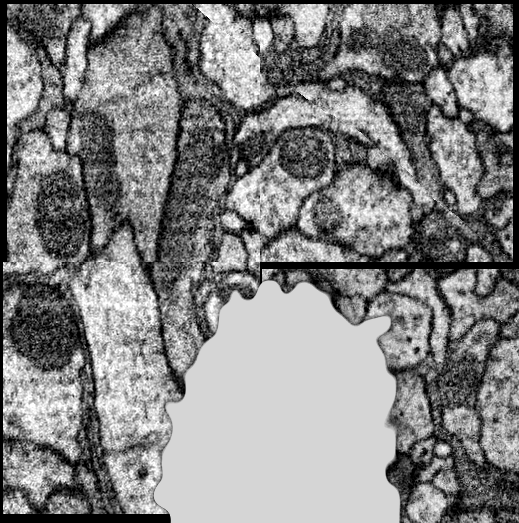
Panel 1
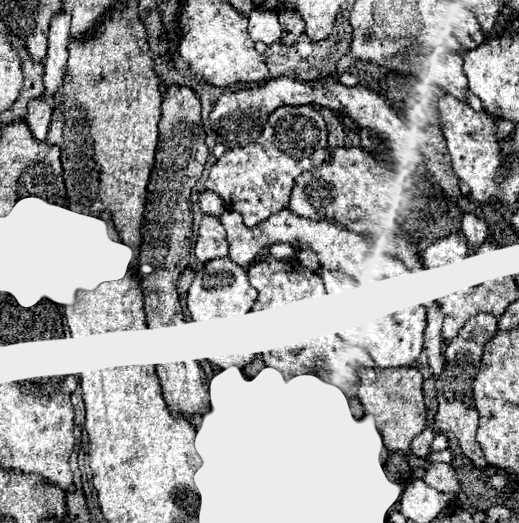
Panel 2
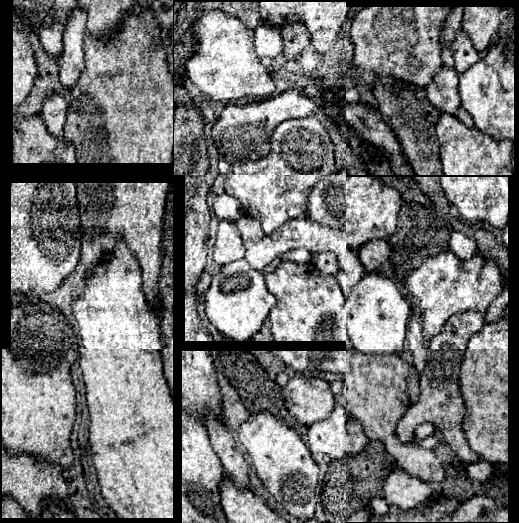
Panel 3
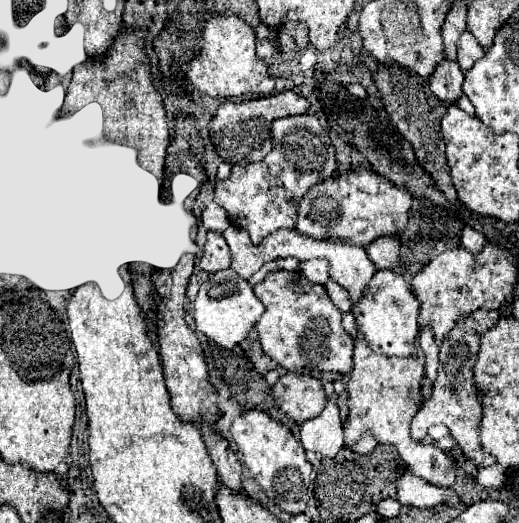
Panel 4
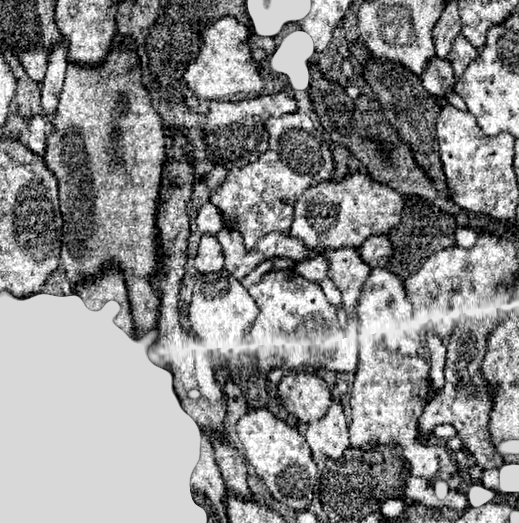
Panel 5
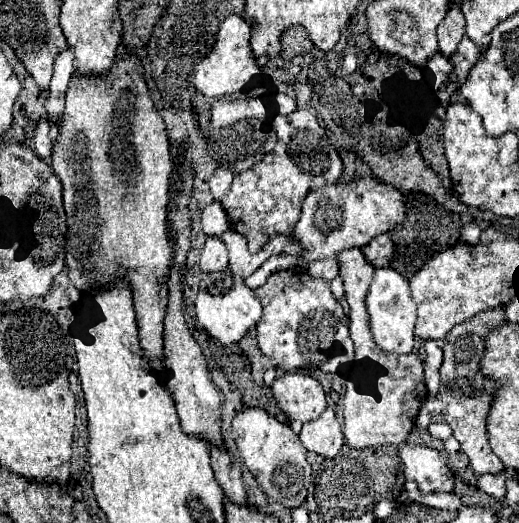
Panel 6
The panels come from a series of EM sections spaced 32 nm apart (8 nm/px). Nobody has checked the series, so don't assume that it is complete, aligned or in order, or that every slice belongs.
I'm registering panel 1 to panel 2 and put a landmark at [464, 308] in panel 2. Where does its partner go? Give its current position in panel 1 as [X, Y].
[469, 314]

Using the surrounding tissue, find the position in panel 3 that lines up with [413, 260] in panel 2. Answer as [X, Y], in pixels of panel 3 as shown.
[403, 282]

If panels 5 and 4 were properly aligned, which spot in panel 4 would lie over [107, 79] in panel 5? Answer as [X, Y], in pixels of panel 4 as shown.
[112, 79]

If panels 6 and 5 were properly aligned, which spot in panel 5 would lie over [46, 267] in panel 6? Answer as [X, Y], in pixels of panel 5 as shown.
[41, 267]

